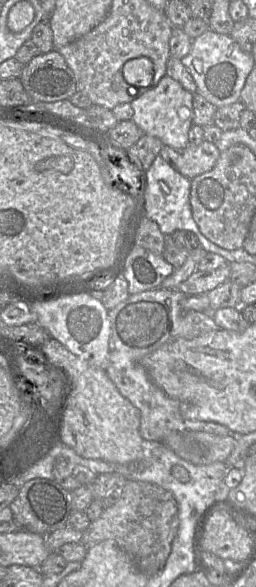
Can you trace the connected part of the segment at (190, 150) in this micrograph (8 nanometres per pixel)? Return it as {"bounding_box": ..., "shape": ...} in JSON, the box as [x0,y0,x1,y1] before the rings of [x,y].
{"bounding_box":[178,140,220,180],"shape":[[[204,140],[199,145],[187,145],[181,151],[178,172],[192,180],[214,168],[220,156],[217,146]]]}

